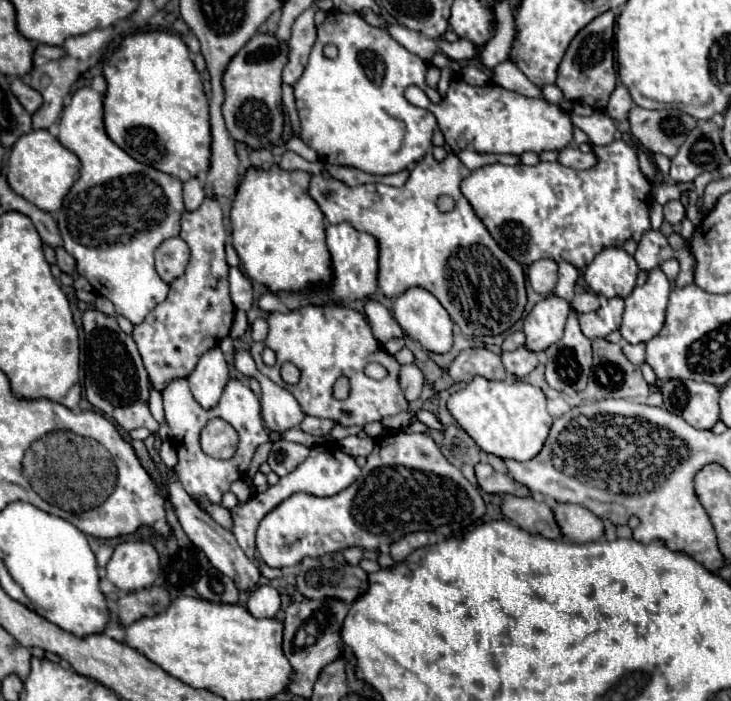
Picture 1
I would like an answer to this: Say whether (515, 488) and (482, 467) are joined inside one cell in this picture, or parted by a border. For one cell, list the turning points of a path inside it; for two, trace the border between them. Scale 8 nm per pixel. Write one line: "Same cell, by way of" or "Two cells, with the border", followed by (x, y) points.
Same cell, by way of (485, 484)

